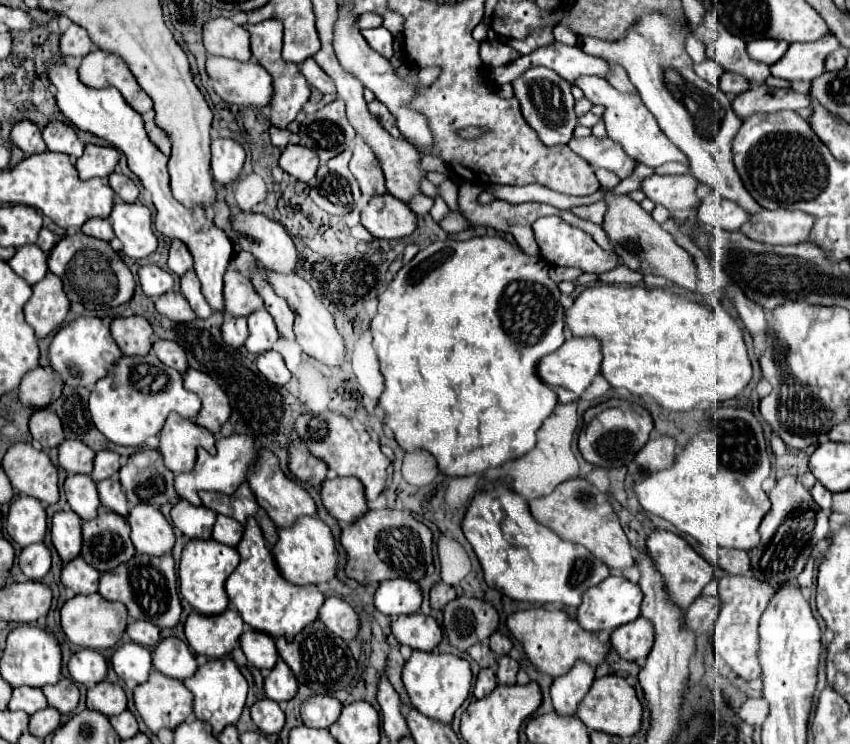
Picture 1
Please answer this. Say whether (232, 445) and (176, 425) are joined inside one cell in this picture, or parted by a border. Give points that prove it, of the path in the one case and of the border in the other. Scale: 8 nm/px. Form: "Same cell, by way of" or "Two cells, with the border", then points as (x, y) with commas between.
Two cells, with the border (174, 475), (190, 472), (193, 469), (193, 466), (195, 465), (197, 459), (197, 450), (200, 447), (207, 449), (212, 454), (216, 453), (216, 441)

